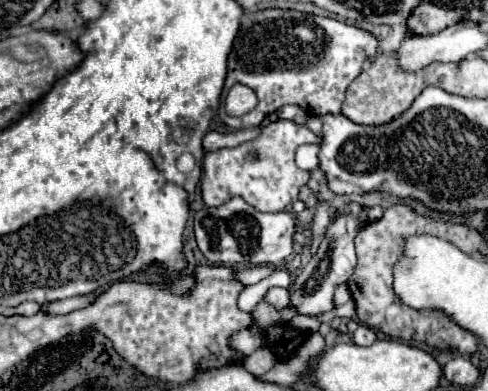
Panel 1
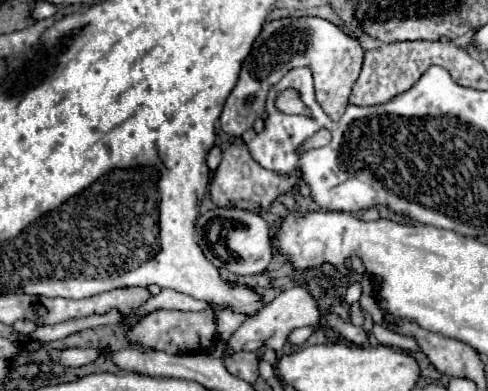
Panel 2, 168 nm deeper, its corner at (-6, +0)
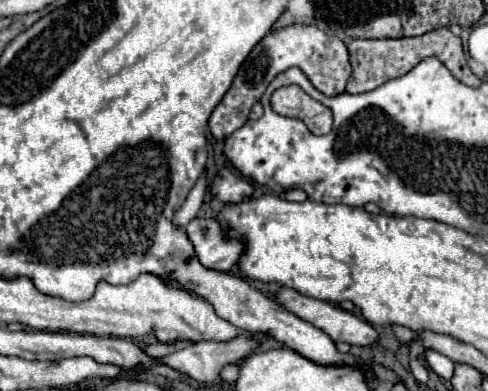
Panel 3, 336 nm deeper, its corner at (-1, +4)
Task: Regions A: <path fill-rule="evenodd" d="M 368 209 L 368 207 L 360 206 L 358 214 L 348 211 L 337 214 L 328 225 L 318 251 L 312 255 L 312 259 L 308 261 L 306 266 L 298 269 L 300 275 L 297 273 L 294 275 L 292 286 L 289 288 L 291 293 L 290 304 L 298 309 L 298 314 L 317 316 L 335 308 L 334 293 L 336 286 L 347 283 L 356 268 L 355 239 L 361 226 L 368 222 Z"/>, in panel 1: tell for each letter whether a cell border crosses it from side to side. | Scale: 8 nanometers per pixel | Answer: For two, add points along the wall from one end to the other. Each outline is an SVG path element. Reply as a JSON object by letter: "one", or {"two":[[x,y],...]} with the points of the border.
{"A":"one"}

